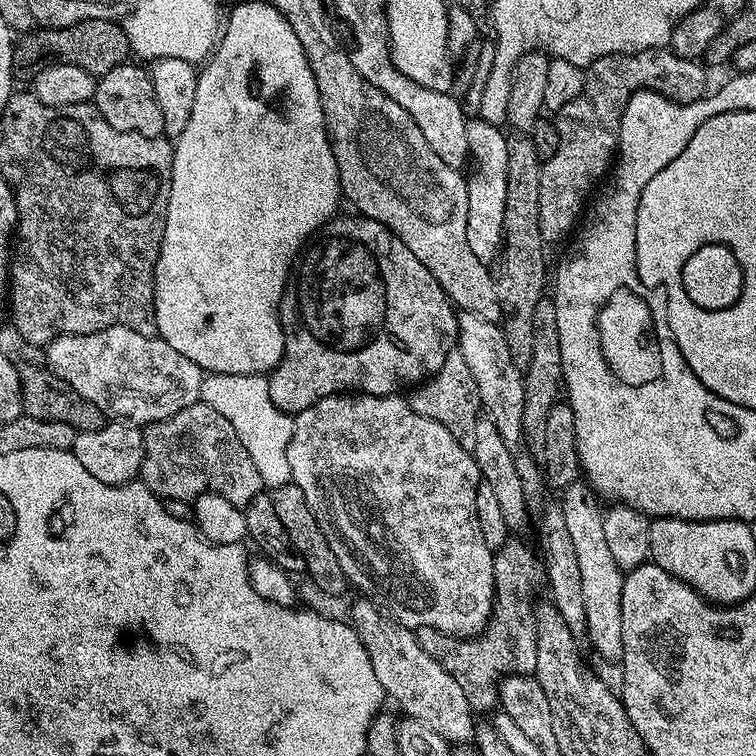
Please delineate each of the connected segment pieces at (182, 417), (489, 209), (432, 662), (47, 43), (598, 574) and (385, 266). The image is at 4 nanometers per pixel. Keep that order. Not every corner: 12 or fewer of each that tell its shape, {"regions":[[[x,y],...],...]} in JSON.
{"regions":[[[196,401],[145,427],[139,479],[160,499],[265,489],[238,432]],[[466,124],[466,246],[491,265],[504,242],[509,137]],[[359,598],[350,623],[385,697],[449,745],[473,701],[413,629]],[[87,20],[21,35],[12,74],[46,66],[102,77],[129,59],[123,23]],[[587,480],[563,489],[587,643],[623,661],[622,586]],[[337,215],[280,299],[289,414],[394,396],[458,312],[386,226]]]}

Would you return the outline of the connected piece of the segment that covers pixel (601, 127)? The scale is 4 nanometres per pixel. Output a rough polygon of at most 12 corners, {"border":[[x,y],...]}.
{"border":[[667,47],[588,65],[555,113],[538,226],[567,241],[605,179],[641,88],[679,104],[709,91],[700,60]]}

